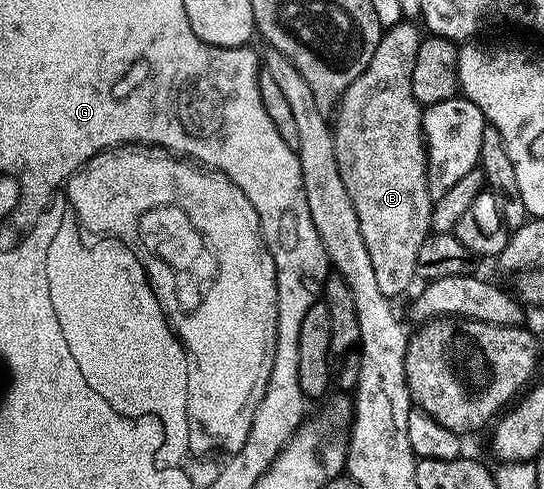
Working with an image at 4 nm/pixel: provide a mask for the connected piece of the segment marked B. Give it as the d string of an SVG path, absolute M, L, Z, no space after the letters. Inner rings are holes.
M402 19L389 28L386 28L381 34L381 42L371 55L371 63L347 87L347 91L338 101L335 112L331 117L331 128L333 131L333 142L335 143L335 163L339 163L339 175L343 175L343 187L347 187L347 195L351 195L351 203L355 203L355 215L359 215L359 231L363 231L363 243L367 243L367 255L371 255L371 263L375 270L375 279L379 283L379 291L391 299L397 299L400 293L405 293L409 289L409 284L415 281L417 277L417 268L415 259L419 259L419 247L423 247L423 239L427 239L431 232L429 220L433 214L434 198L429 195L429 184L427 183L427 159L425 158L425 139L421 136L421 114L423 107L415 99L411 91L411 71L415 71L415 54L419 51L423 33L420 28L416 29L414 22L409 19Z

